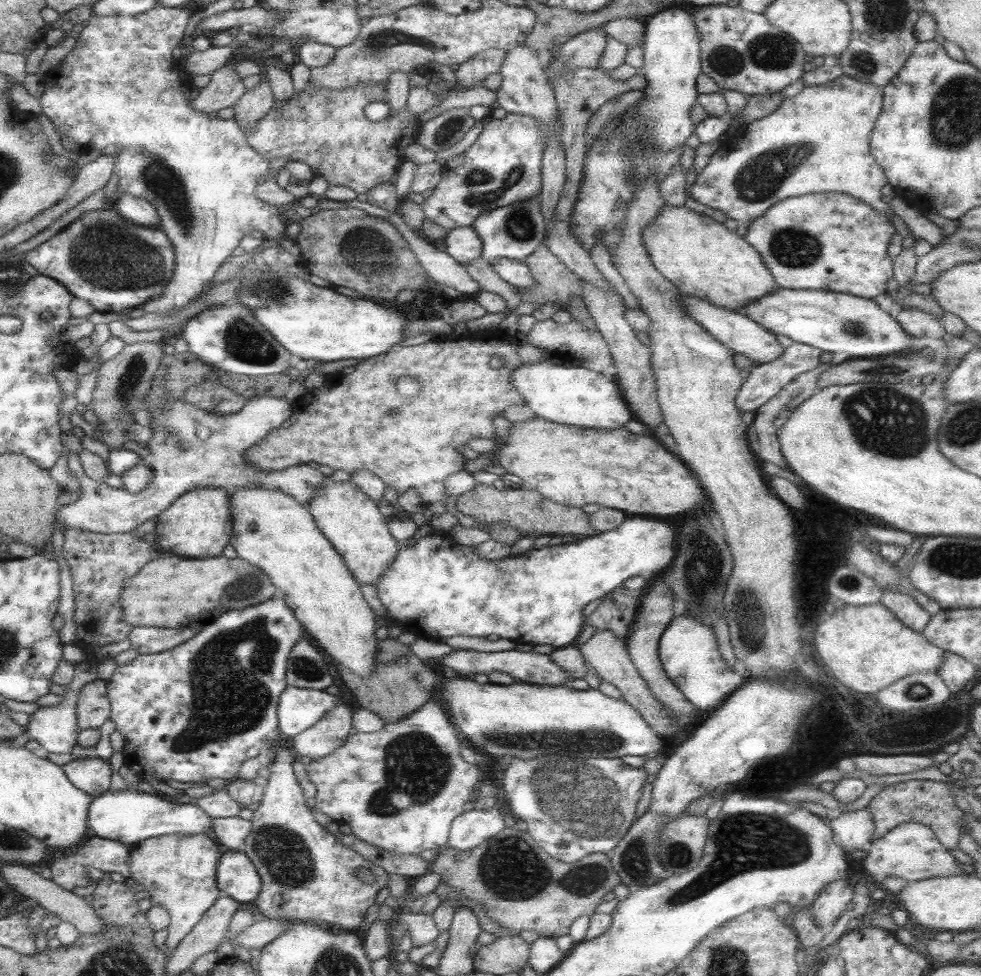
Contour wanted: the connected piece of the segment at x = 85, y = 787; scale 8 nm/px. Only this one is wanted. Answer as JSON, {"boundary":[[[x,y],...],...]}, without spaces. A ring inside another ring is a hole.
{"boundary":[[[91,755],[60,766],[67,780],[86,795],[95,797],[107,791],[111,768],[106,759]]]}

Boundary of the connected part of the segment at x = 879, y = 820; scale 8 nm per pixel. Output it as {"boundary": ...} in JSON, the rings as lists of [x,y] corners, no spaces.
{"boundary":[[[907,780],[887,785],[868,801],[866,809],[872,820],[872,838],[879,838],[891,830],[891,827],[909,821],[930,828],[939,844],[946,849],[958,844],[962,810],[955,801],[955,795],[950,792],[949,785],[942,781]]]}

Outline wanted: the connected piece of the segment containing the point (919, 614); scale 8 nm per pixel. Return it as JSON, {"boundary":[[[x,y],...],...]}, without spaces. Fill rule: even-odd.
{"boundary":[[[897,590],[883,591],[879,603],[883,605],[899,622],[920,633],[929,620],[930,614],[925,612],[911,596],[901,594]]]}

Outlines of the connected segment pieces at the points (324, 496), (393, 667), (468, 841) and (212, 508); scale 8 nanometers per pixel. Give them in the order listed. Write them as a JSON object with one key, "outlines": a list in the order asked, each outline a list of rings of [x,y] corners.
{"outlines":[[[[325,476],[306,508],[315,527],[332,544],[339,556],[342,556],[342,561],[353,579],[359,585],[373,587],[393,562],[400,548],[400,542],[389,535],[388,518],[379,513],[378,503],[367,499],[351,480],[332,482]]],[[[391,638],[378,640],[374,670],[366,678],[357,678],[348,670],[337,666],[341,682],[351,690],[361,709],[374,712],[385,724],[395,723],[415,712],[433,697],[437,688],[437,676],[433,669],[419,660],[408,645]]],[[[497,811],[463,812],[451,821],[446,843],[455,851],[470,850],[497,834],[503,827],[503,817]]],[[[219,487],[195,488],[179,497],[159,513],[155,519],[154,533],[162,554],[206,559],[219,556],[231,538],[231,514],[229,496]]]]}

